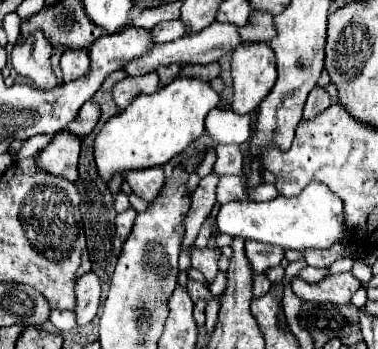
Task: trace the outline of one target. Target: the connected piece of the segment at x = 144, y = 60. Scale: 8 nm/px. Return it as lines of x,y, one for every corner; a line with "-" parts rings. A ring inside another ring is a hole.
215,21
213,25
209,25
207,29
201,29
199,33
193,33
189,37
181,37
181,39
175,39
175,41
169,41
169,43
161,43
161,45
155,45
151,51
143,53
141,57
135,57
133,61
129,61
123,71
129,75
129,77
137,77
137,75
145,75
145,73
151,73
155,71
159,65
171,65
171,63
183,63
183,65
195,65
195,63
211,63
211,61
217,61
221,59
225,53
229,53
231,49
235,49
241,41
239,41
239,33
237,33
237,25
223,25
219,21

